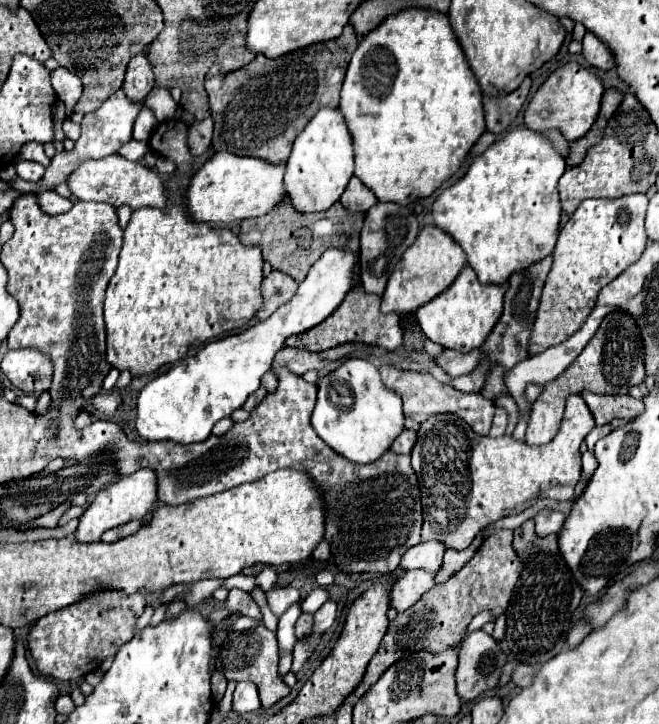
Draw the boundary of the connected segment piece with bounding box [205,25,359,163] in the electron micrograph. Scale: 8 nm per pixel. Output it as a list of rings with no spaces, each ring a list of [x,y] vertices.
[[[351,25],[345,27],[343,35],[325,43],[315,43],[305,49],[281,55],[279,59],[269,59],[265,55],[257,55],[249,65],[233,71],[221,73],[219,67],[213,67],[205,79],[205,91],[209,95],[211,117],[215,121],[213,147],[217,151],[229,151],[233,155],[249,155],[261,157],[269,163],[287,161],[295,137],[303,131],[303,127],[313,119],[319,107],[323,105],[339,105],[339,91],[343,85],[345,69],[351,59],[351,53],[359,45],[359,35]]]

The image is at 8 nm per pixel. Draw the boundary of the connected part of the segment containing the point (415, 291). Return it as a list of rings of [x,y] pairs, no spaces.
[[[425,225],[419,231],[415,243],[403,253],[399,265],[393,269],[387,281],[387,289],[383,293],[381,311],[413,313],[425,301],[431,301],[441,291],[445,291],[451,285],[451,281],[459,275],[459,271],[465,267],[465,263],[467,263],[467,257],[463,249],[459,247],[459,243],[455,243],[455,239],[449,233],[439,229],[437,225]]]

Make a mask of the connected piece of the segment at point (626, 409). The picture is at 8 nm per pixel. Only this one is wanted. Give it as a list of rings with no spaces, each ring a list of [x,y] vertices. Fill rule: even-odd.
[[[583,391],[581,397],[585,399],[599,427],[611,423],[613,419],[633,419],[643,411],[643,401],[631,395],[597,395],[591,391]]]

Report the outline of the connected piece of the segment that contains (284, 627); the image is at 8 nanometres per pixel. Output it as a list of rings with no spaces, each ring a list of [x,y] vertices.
[[[295,603],[295,605],[291,605],[291,607],[281,615],[281,619],[279,619],[277,639],[279,639],[279,651],[281,651],[281,653],[285,653],[285,651],[291,653],[293,647],[295,647],[295,643],[299,641],[299,639],[295,637],[295,621],[297,621],[299,613],[301,613],[301,607],[299,607],[299,603]]]

